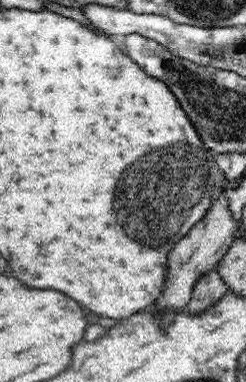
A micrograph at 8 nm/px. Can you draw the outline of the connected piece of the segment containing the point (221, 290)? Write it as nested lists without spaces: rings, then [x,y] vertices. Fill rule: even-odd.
[[[217,269],[201,276],[195,283],[190,301],[185,309],[189,315],[198,315],[201,311],[206,311],[214,305],[222,296],[229,292],[227,284],[220,278]]]

